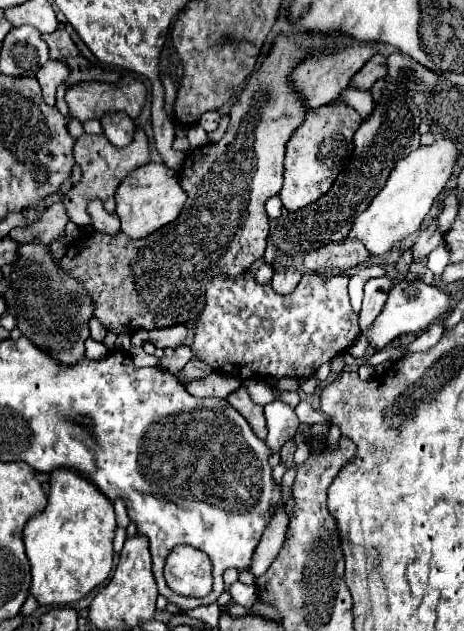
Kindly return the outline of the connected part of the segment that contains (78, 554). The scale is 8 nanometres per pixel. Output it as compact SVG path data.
M55 470L51 472L49 484L51 492L47 508L41 514L33 516L23 530L23 542L27 548L27 558L31 562L33 576L29 594L33 594L41 606L77 602L83 596L87 596L95 586L107 580L113 566L113 536L117 528L113 502L109 498L103 498L103 494L89 480L81 478L71 470Z

